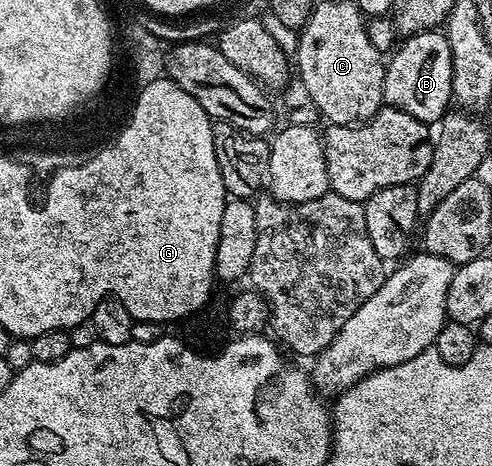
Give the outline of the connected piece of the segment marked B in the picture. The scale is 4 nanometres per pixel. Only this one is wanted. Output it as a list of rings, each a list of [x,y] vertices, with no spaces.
[[[443,31],[414,33],[390,54],[383,70],[383,99],[392,109],[400,109],[413,119],[438,123],[452,104],[453,55]]]

